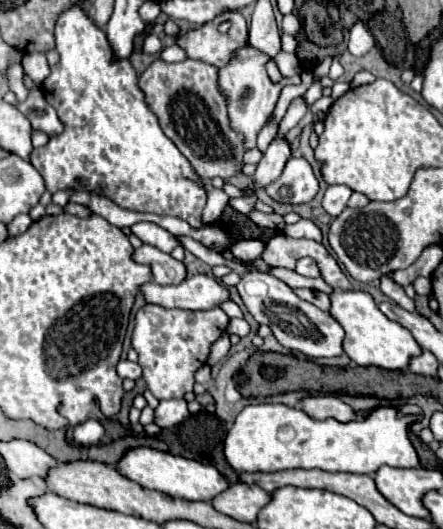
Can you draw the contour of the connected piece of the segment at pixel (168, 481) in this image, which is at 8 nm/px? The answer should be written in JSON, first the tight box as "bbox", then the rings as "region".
{"bbox":[118,448,230,502],"region":[[[152,448],[128,450],[126,456],[118,462],[118,472],[148,490],[158,490],[168,496],[184,498],[184,500],[212,502],[214,496],[218,496],[220,492],[224,492],[230,486],[228,480],[212,464],[186,460],[182,456],[172,456],[168,452],[160,452],[160,450],[152,450]]]}

